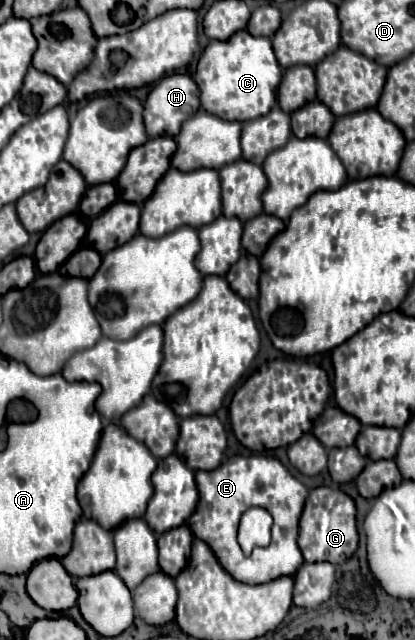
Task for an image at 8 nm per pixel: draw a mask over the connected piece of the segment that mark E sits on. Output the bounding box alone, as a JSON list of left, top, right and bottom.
[188,456,308,584]

